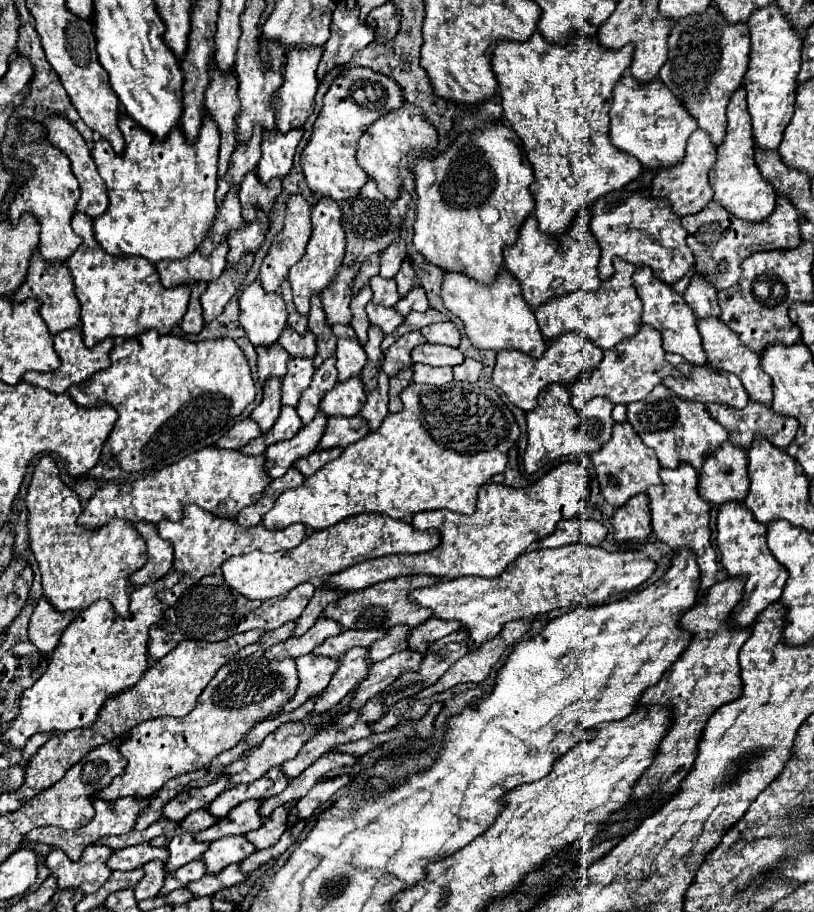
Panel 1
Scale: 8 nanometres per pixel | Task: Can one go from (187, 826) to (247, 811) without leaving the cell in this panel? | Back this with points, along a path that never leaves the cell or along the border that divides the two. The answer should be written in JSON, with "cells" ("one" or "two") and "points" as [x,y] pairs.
{"cells":"two","points":[[193,835],[196,835],[198,832],[207,830],[208,828],[210,828],[210,826],[213,826],[217,822],[217,819]]}

